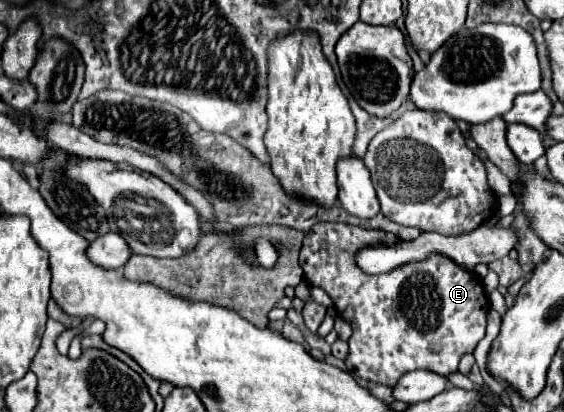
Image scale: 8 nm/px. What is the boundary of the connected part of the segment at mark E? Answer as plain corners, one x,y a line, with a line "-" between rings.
317,222
305,234
299,254
299,264
305,272
305,280
311,286
323,288
331,296
339,316
343,316
351,328
355,328
353,336
349,338
349,356
345,360
347,370
353,376
385,386
395,386
399,378
411,370
431,370
441,376
455,372
461,356
473,352
479,340
485,336
485,318
489,312
489,298
481,278
461,268
443,254
431,254
427,260
401,264
399,268
377,276
365,274
357,266
355,258
361,248
397,242
399,238
385,230
371,230
341,222

